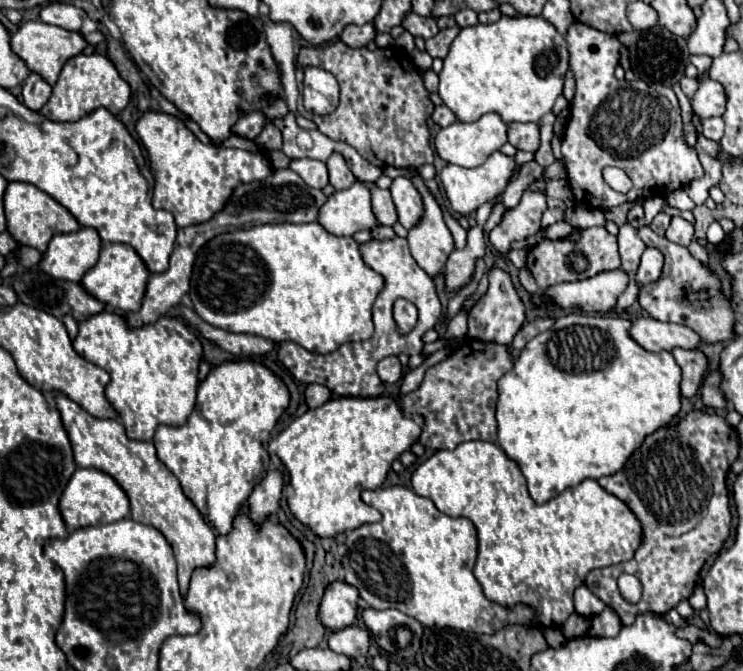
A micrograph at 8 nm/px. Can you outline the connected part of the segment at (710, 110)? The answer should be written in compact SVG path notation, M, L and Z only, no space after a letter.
M703 80L691 98L693 114L699 116L699 120L711 118L711 116L721 116L725 108L727 98L723 96L723 86L715 84L715 80Z

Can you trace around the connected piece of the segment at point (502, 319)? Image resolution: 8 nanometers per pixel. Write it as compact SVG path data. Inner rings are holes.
M497 266L489 268L489 290L469 312L469 332L467 332L467 336L473 338L473 340L507 346L507 344L511 344L513 336L521 328L523 320L525 320L525 306L523 306L521 298L517 296L515 288L513 288L511 276Z

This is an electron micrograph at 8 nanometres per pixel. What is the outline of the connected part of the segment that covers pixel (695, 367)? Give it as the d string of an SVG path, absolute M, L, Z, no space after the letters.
M673 348L671 354L683 372L681 394L685 398L693 398L699 390L699 384L703 382L703 374L707 370L707 358L701 350L685 350L685 348Z

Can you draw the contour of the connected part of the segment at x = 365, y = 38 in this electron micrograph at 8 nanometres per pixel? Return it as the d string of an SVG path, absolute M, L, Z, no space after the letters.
M349 24L349 26L343 28L343 32L341 32L341 36L339 36L339 40L345 42L349 48L363 48L363 46L367 46L367 42L373 40L373 38L375 38L375 28L373 28L373 24L363 24L363 26L353 26L353 24Z

